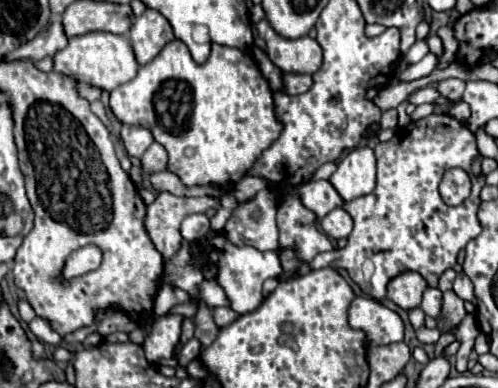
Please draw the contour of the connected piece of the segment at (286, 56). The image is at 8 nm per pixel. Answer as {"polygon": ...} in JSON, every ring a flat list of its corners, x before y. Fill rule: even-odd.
{"polygon":[[259,20,255,24,255,30,267,42,267,56,271,54,271,62,285,74,287,70,291,70,291,74,315,74,315,70,319,70,323,64,321,46,317,40,309,36,297,40,281,38,267,20]]}

